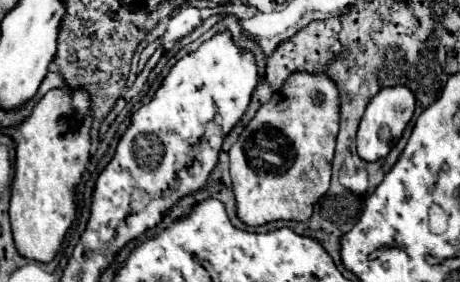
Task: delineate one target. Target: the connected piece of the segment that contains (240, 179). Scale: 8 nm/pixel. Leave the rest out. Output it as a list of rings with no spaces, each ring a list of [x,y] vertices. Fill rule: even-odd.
[[[297,71],[295,75],[291,75],[287,79],[287,83],[283,83],[281,91],[277,91],[265,105],[259,107],[259,111],[255,113],[255,117],[249,121],[249,125],[243,129],[243,133],[239,135],[239,139],[235,141],[235,145],[229,149],[229,161],[231,161],[231,179],[233,179],[233,191],[235,191],[235,199],[237,199],[237,215],[241,217],[243,223],[247,225],[265,225],[269,221],[277,221],[277,219],[287,219],[287,221],[307,221],[313,213],[313,205],[319,201],[319,197],[325,195],[325,191],[329,189],[329,179],[331,179],[331,159],[333,159],[333,151],[335,151],[335,139],[337,139],[337,131],[339,131],[339,89],[335,85],[335,81],[329,75],[315,75],[315,73],[307,73],[307,71]]]

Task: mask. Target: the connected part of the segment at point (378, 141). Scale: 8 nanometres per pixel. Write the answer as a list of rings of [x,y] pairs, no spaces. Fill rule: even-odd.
[[[383,87],[367,105],[359,131],[357,131],[357,153],[365,161],[377,161],[381,157],[387,157],[391,151],[391,145],[403,135],[403,129],[411,121],[415,111],[415,97],[407,87]]]

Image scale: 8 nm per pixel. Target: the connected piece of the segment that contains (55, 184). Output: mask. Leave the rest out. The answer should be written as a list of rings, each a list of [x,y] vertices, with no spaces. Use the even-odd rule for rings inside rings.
[[[55,87],[35,103],[27,119],[15,127],[7,127],[7,137],[15,141],[15,177],[11,183],[9,217],[15,245],[29,259],[49,263],[75,219],[73,189],[89,163],[91,105],[85,87]]]

